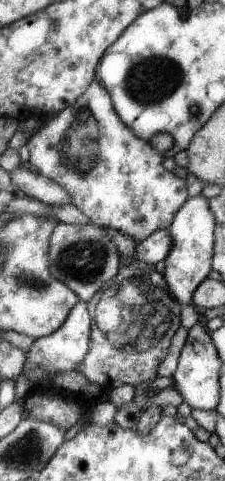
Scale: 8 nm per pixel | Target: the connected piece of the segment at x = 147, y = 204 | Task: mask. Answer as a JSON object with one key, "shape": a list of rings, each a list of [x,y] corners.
{"shape":[[[97,77],[93,78],[93,81],[89,83],[89,86],[84,90],[84,93],[82,93],[76,102],[59,110],[56,115],[44,119],[43,123],[27,141],[27,147],[30,152],[29,161],[38,169],[38,174],[49,177],[56,183],[64,186],[67,193],[70,194],[72,205],[80,208],[91,224],[101,228],[117,229],[118,231],[124,232],[126,235],[138,238],[140,241],[150,234],[153,234],[157,229],[168,229],[169,225],[173,222],[173,218],[176,217],[177,211],[181,209],[185,201],[189,198],[187,180],[166,170],[162,164],[166,158],[165,155],[152,148],[146,140],[136,135],[134,131],[132,131],[132,128],[122,121],[121,116],[118,115],[118,111],[115,110],[109,91],[97,80]]]}

